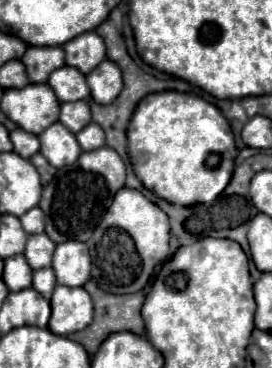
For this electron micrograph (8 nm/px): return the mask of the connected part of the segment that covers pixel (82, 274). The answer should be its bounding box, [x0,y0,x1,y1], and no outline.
[53,240,91,286]

